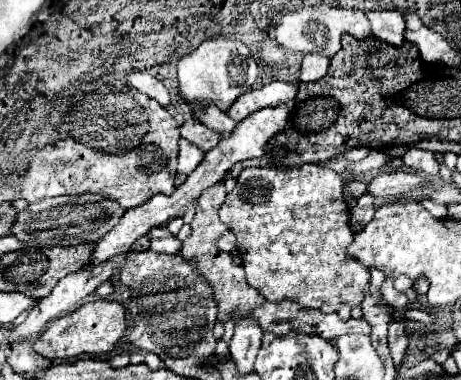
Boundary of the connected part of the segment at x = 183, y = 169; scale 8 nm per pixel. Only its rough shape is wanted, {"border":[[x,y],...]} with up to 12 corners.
{"border":[[187,139],[179,141],[179,173],[189,175],[205,153]]}

